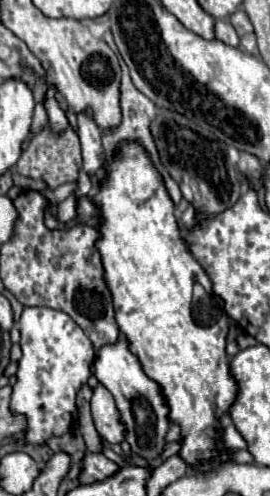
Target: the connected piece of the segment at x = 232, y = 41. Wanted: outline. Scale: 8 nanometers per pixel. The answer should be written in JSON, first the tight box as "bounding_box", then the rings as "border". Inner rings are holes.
{"bounding_box":[216,21,240,47],"border":[[[216,21],[216,37],[218,37],[222,43],[230,45],[230,47],[238,47],[238,45],[240,45],[240,39],[238,39],[238,35],[236,35],[236,31],[234,31],[234,27],[232,27],[230,23]]]}

